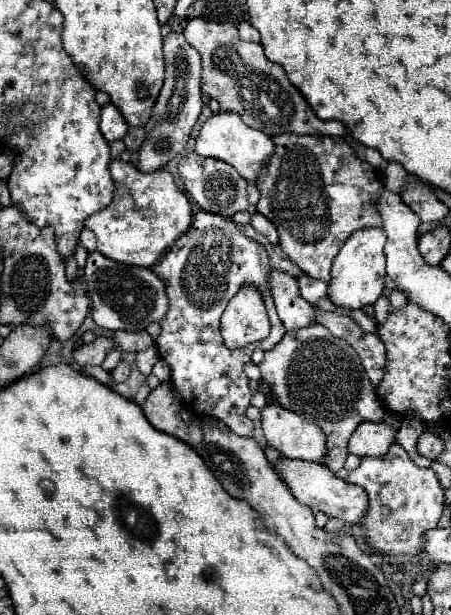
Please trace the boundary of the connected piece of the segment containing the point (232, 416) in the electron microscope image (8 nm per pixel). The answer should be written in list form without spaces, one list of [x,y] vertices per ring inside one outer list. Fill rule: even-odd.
[[[198,211],[194,215],[194,221],[190,225],[190,229],[172,243],[172,247],[166,251],[164,259],[158,263],[158,267],[154,265],[154,273],[166,283],[168,289],[168,297],[170,297],[170,309],[166,313],[166,317],[160,321],[162,333],[156,339],[156,347],[160,357],[170,365],[172,371],[172,383],[176,387],[176,391],[182,395],[184,403],[200,415],[210,415],[216,417],[220,421],[224,421],[234,433],[244,435],[244,437],[252,437],[252,421],[246,417],[246,407],[250,405],[250,379],[244,373],[244,365],[246,361],[250,361],[250,355],[254,349],[272,349],[282,337],[284,337],[284,325],[278,319],[276,307],[274,307],[274,299],[270,295],[270,259],[268,259],[268,251],[254,239],[246,237],[234,221],[228,221],[222,215],[214,215],[208,211]],[[244,283],[254,283],[266,301],[266,309],[268,309],[268,317],[270,317],[270,325],[272,331],[266,339],[258,341],[258,343],[250,343],[242,349],[228,349],[224,345],[224,339],[220,335],[220,317],[222,311],[226,309],[228,301],[236,295],[238,287],[242,287]]]

